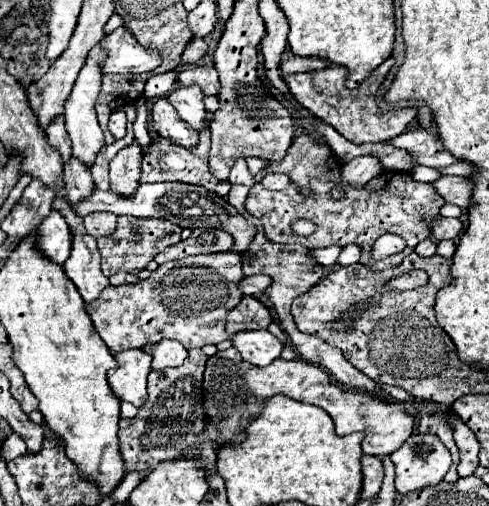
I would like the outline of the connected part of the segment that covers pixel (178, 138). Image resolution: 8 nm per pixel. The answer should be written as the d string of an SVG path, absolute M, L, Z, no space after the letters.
M159 97L155 103L153 103L153 109L151 109L151 125L153 129L161 135L161 137L167 137L167 139L173 139L173 143L177 145L183 145L183 147L193 147L197 145L199 141L199 133L189 127L189 123L185 123L177 111L173 109L173 105L169 103L167 97Z

